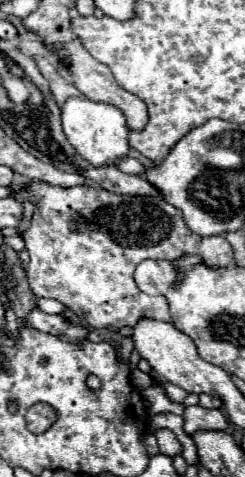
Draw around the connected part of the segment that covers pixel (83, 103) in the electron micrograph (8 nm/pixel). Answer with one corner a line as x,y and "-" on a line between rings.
68,98
62,106
62,128
74,150
94,168
116,166
128,156
130,128
126,124
126,116
110,104
96,104
88,98

